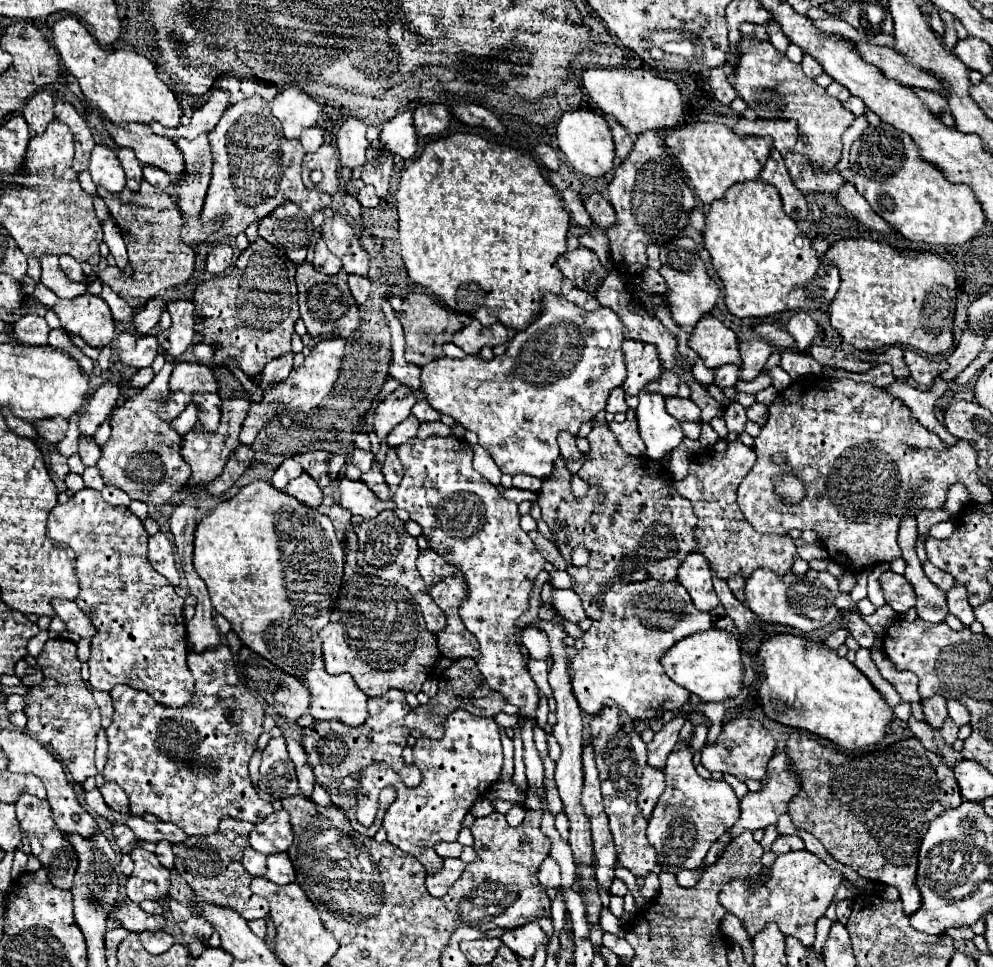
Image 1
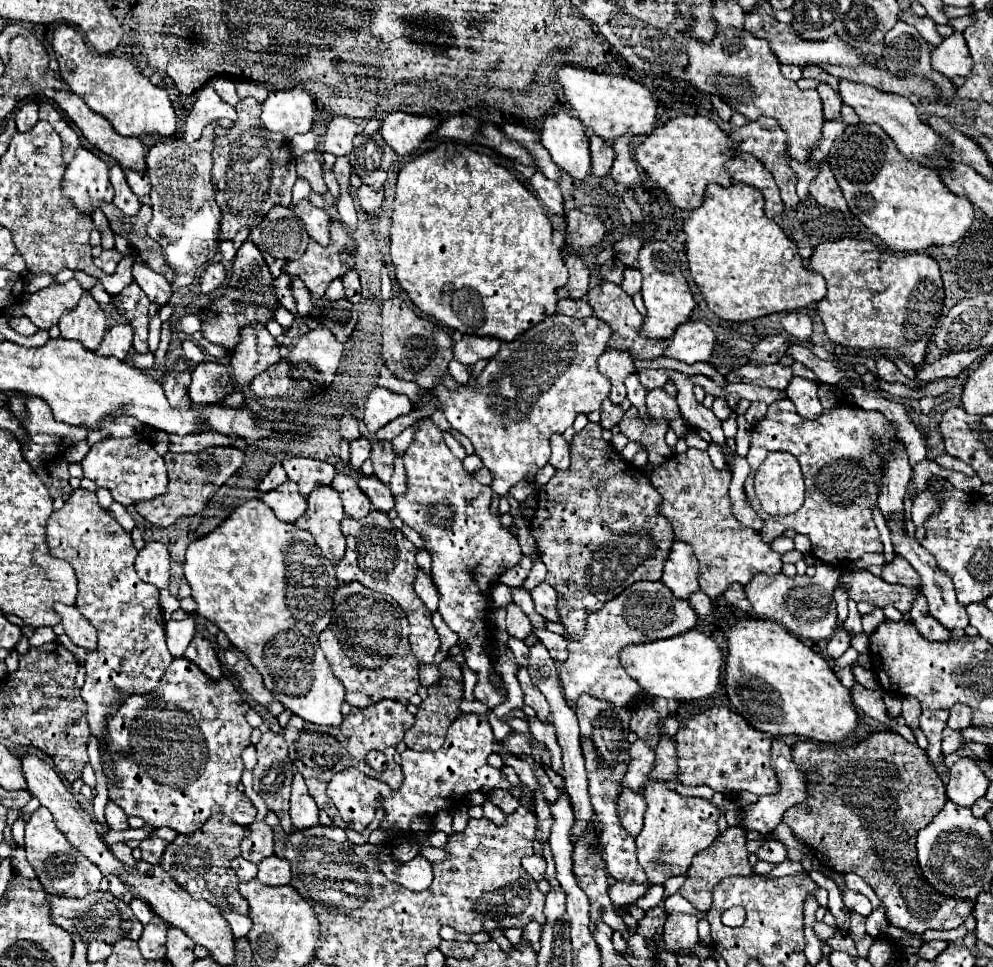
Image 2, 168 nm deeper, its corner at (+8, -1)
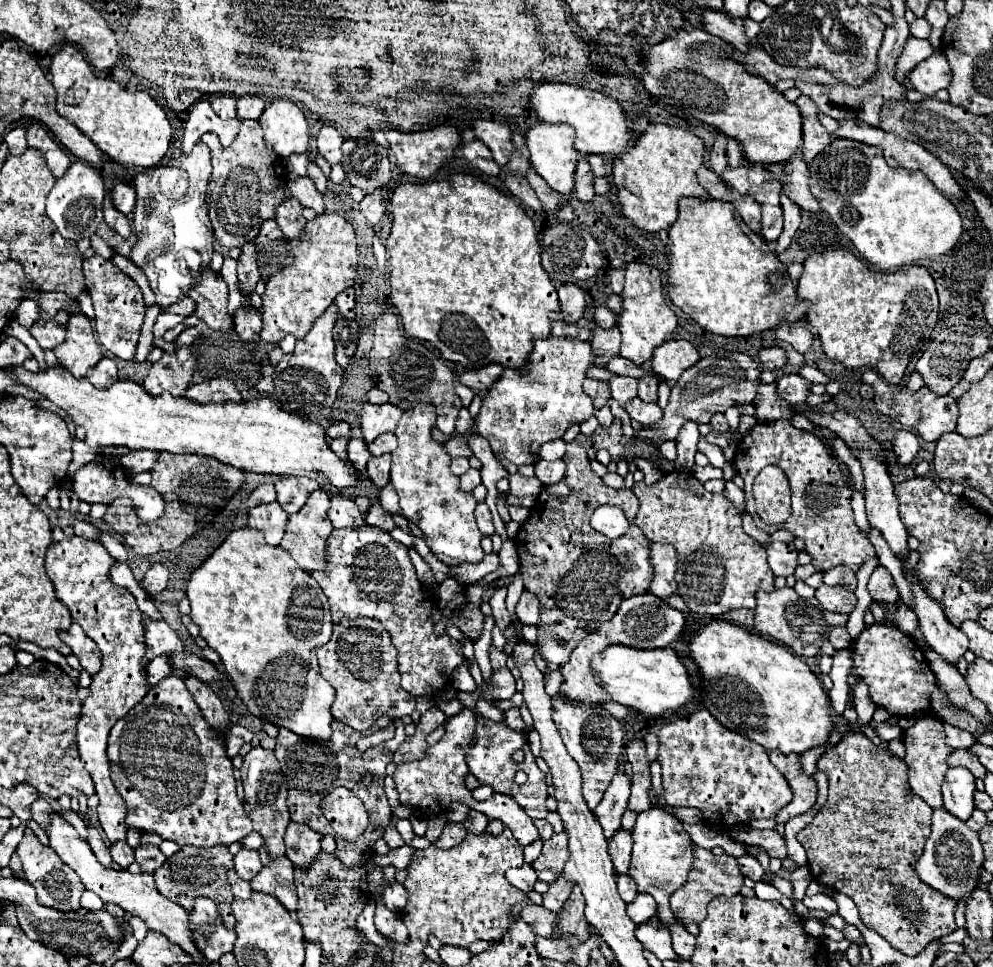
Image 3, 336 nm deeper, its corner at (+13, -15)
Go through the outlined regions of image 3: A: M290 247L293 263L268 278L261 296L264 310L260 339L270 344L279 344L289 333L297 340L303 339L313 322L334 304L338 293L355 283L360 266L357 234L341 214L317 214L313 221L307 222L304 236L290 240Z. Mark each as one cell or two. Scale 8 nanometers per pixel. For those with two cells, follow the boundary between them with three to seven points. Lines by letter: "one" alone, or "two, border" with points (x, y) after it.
A: one

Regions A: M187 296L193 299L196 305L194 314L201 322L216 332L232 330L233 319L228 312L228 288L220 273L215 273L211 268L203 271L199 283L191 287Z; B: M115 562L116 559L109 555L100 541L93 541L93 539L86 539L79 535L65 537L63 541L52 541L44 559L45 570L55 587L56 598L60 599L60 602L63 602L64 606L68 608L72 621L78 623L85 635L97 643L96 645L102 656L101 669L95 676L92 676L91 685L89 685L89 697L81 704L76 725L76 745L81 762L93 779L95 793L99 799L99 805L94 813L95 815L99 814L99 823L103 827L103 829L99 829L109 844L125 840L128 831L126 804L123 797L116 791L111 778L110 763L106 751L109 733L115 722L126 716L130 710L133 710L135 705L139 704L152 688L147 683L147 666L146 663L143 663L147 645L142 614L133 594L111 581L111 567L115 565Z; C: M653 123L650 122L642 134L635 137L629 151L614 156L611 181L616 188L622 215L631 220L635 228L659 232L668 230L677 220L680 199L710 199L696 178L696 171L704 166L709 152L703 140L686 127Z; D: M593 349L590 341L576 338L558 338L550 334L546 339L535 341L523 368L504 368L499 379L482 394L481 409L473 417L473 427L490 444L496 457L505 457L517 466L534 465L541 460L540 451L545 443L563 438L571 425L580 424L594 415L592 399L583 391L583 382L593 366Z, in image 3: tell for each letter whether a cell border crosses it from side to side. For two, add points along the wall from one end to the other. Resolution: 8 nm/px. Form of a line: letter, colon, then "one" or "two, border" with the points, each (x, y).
A: one
B: one
C: one
D: one

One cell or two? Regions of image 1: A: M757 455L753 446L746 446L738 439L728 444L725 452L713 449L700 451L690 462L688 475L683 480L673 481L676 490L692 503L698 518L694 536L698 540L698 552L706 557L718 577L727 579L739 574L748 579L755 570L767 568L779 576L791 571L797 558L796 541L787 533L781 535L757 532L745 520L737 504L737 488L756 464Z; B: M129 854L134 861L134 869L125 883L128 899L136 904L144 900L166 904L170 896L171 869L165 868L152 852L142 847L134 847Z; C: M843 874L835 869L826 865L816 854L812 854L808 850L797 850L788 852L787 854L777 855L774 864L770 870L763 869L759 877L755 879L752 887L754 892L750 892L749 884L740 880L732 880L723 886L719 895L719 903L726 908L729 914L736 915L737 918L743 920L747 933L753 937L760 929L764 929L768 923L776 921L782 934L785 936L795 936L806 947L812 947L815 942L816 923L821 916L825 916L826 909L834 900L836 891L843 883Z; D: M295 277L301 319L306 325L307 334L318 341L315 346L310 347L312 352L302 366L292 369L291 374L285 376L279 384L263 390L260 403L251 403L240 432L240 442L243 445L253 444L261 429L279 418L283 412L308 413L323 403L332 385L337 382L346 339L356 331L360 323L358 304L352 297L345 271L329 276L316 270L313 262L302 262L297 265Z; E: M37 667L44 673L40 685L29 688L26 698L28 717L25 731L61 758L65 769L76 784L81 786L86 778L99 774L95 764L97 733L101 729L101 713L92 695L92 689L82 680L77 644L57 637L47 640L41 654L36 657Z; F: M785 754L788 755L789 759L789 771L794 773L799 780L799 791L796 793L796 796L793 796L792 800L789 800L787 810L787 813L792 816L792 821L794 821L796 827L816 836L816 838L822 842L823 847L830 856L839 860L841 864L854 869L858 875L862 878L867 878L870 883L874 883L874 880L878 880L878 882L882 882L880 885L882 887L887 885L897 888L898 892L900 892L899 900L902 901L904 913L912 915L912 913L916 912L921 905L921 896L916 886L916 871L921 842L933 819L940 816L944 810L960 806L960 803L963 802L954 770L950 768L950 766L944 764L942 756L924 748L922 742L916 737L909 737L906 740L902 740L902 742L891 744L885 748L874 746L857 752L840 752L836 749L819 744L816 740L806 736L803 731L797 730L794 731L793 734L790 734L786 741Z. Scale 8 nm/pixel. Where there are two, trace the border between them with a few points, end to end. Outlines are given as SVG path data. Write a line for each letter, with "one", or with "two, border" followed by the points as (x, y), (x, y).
A: one
B: one
C: one
D: two, border (345, 339), (343, 337), (331, 336), (318, 340)
E: one
F: one

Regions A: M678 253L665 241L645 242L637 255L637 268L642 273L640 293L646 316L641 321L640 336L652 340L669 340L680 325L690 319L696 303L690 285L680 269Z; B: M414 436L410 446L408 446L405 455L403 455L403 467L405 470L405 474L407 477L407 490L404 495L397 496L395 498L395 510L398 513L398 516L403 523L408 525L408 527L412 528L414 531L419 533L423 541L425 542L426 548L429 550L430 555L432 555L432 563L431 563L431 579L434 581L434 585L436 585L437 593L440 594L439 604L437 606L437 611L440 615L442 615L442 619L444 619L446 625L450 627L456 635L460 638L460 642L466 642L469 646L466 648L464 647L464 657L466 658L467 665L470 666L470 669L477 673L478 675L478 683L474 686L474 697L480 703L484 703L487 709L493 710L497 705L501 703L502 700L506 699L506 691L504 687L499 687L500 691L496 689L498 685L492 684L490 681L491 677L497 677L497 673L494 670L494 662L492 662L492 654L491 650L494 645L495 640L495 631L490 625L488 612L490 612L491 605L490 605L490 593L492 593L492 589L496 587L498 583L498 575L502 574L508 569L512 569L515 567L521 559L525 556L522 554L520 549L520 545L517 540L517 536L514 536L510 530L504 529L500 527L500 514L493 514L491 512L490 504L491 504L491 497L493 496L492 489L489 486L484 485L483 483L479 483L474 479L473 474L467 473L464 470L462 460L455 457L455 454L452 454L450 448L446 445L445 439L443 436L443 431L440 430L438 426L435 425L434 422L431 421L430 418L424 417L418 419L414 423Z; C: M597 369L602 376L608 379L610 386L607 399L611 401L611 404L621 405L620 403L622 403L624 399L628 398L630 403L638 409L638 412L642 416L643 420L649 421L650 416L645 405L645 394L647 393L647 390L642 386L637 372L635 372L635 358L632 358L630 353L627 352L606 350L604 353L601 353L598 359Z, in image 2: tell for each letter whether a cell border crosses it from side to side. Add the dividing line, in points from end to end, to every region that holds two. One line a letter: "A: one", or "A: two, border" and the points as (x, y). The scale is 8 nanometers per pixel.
A: one
B: one
C: two, border (634, 372), (630, 373), (623, 381), (627, 397)

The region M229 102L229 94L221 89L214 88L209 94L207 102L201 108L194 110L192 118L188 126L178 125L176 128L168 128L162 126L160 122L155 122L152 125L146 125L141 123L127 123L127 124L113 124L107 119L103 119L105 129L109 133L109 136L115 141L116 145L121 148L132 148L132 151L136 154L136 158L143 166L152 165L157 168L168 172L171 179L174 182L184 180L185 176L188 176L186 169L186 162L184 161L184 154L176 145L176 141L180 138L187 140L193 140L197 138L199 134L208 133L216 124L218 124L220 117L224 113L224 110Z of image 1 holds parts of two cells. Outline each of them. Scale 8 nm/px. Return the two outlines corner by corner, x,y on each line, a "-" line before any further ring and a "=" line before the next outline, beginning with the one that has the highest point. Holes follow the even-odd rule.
214,88
209,94
207,102
201,108
194,110
188,126
178,125
176,128
168,128
162,126
160,122
155,122
152,124
152,129
154,133
166,136
174,141
180,138
193,140
199,134
208,133
214,129
224,110
230,104
229,94
221,89
=
103,119
109,136
121,148
132,148
143,166
152,165
168,172
174,182
188,176
184,154
176,141
154,133
152,125
141,123
113,124

